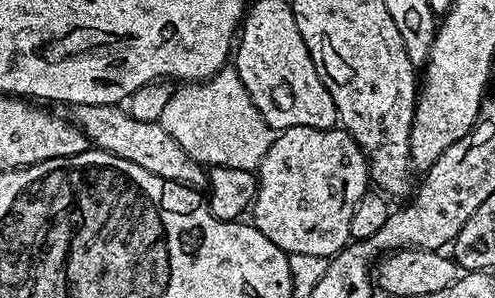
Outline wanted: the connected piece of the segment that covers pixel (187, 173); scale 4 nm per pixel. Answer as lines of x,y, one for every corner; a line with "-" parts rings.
81,104
71,106
70,121
78,126
88,143
94,149
104,150
113,156
121,156
121,160
129,160
129,164
138,164
145,168
145,172
153,172
153,176
163,179
164,183
176,182
179,186
192,186
195,190
202,191
207,184
208,171
203,163
199,162
159,122
146,123
134,119
122,105
117,106
90,106

